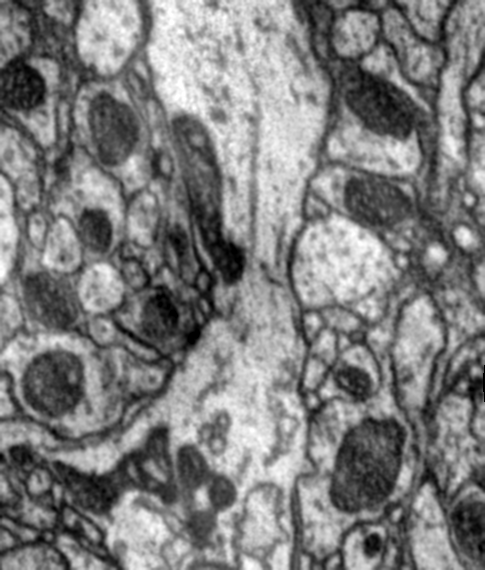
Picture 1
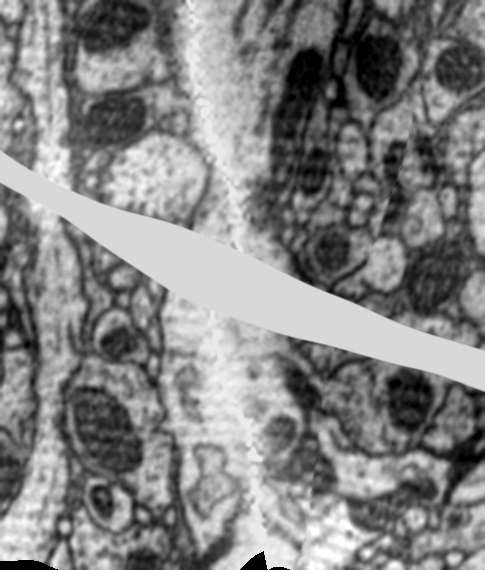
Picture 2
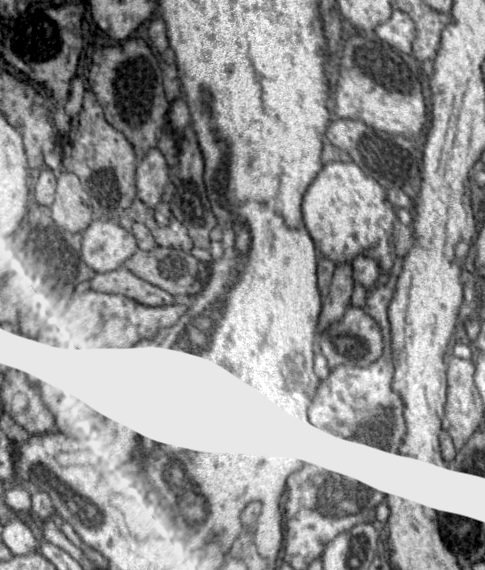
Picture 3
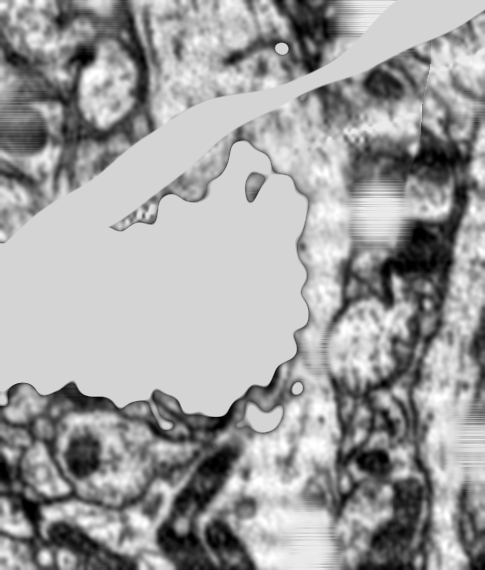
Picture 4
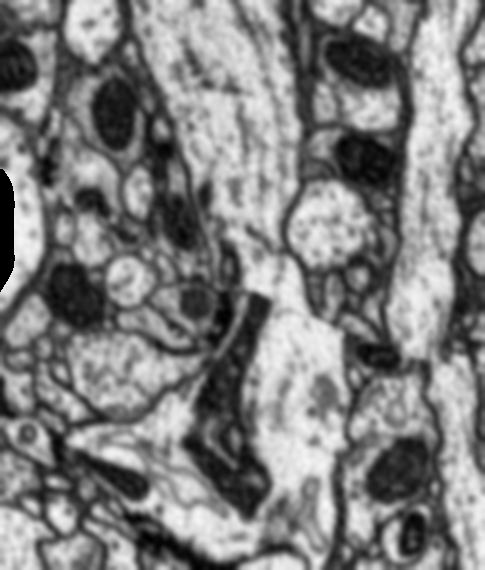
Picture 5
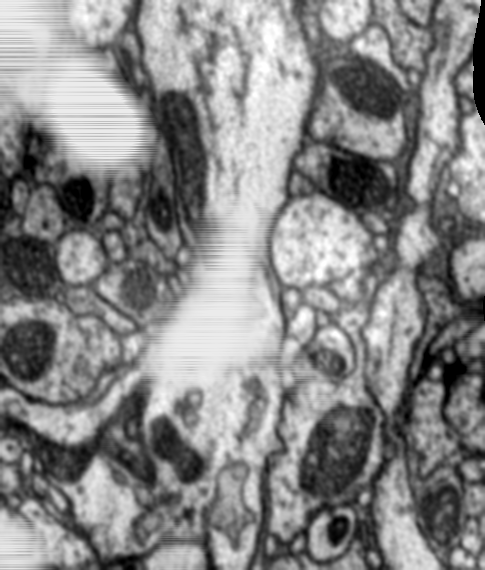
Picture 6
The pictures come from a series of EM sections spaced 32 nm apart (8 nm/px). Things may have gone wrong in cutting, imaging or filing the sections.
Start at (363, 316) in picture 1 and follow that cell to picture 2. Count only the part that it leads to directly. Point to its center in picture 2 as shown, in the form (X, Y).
(155, 178)

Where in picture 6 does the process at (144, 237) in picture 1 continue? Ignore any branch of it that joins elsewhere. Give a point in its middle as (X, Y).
(126, 184)

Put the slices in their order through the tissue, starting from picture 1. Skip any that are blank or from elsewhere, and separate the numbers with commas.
1, 6, 2, 4, 3, 5

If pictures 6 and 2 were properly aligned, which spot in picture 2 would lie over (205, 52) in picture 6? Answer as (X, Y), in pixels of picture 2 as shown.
(282, 6)

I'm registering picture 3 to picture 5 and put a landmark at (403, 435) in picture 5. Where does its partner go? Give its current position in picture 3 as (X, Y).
(365, 425)

